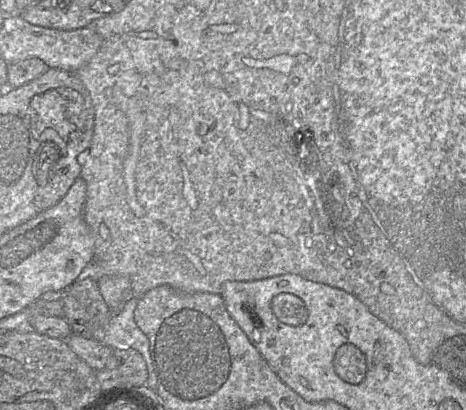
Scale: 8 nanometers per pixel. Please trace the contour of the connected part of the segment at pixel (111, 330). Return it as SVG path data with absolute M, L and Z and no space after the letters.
M132 297L119 311L112 313L105 326L105 336L102 342L113 349L133 348L137 350L146 363L148 378L146 385L156 391L157 376L150 353L150 342L139 329L134 320L134 311L140 297Z

